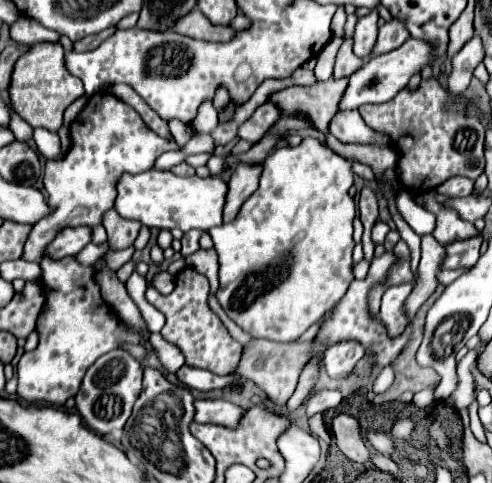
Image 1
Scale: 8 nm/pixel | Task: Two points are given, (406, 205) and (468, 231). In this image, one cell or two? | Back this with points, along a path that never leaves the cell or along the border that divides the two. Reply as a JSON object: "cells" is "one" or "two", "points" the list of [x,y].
{"cells":"two","points":[[423,207],[425,210],[432,212],[436,217],[436,229],[432,234]]}

